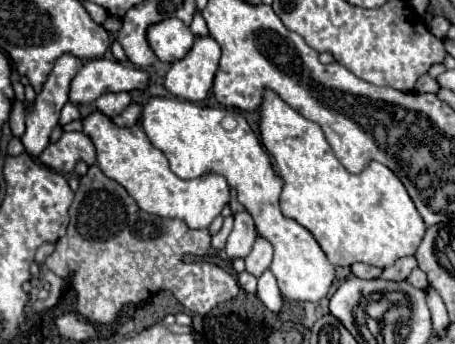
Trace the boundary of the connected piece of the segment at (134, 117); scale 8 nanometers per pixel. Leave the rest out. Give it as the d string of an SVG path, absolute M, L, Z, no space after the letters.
M132 103L130 107L126 107L126 111L124 111L124 113L120 113L120 115L116 115L116 117L114 117L114 123L124 125L124 127L132 127L132 125L136 125L136 123L140 121L142 109L144 109L144 107L142 107L140 103Z

